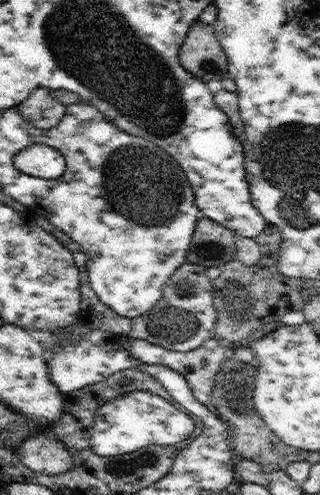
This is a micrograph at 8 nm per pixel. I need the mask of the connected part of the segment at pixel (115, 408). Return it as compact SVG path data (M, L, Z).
M146 391L120 394L103 402L95 416L90 446L104 455L130 454L148 445L170 446L188 440L194 430L194 422L186 413L176 409L169 401Z

